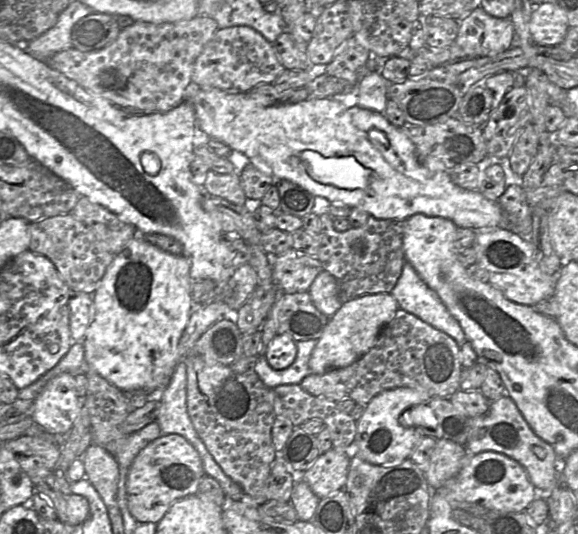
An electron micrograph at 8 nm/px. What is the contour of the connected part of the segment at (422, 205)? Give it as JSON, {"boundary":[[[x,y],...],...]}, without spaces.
{"boundary":[[[191,83],[186,88],[186,99],[189,100],[195,110],[197,124],[201,133],[209,138],[219,140],[227,144],[231,150],[243,154],[247,159],[261,157],[272,169],[272,176],[276,180],[288,180],[302,187],[314,197],[323,197],[333,204],[344,204],[350,208],[359,208],[366,211],[370,216],[382,220],[407,220],[415,214],[426,216],[442,217],[451,220],[458,228],[469,228],[475,231],[482,229],[496,229],[507,227],[506,217],[497,201],[486,198],[479,191],[465,190],[454,184],[448,172],[434,171],[425,166],[420,160],[415,145],[407,137],[402,129],[394,127],[384,116],[359,106],[348,107],[337,97],[323,99],[307,99],[294,104],[262,104],[253,98],[249,93],[225,91],[217,88],[201,88]]]}

